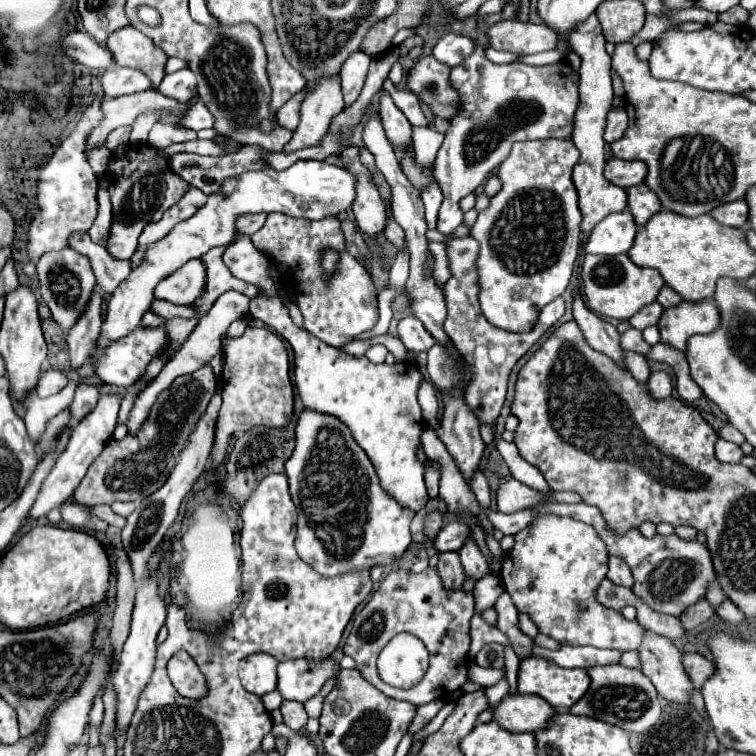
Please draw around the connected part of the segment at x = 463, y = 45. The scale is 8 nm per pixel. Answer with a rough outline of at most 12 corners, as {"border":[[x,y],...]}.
{"border":[[447,34],[433,56],[449,68],[469,56],[469,38]]}

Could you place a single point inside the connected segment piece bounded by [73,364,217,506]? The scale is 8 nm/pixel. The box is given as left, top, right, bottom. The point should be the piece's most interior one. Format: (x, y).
(130, 470)

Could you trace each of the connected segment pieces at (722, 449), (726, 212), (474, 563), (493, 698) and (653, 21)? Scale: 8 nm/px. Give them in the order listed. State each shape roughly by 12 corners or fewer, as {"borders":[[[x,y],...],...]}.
{"borders":[[[719,440],[715,456],[721,462],[739,464],[743,452],[737,444]],[[745,200],[717,206],[711,216],[725,226],[743,228],[749,208]],[[473,540],[459,550],[467,578],[479,582],[489,574]],[[505,676],[491,688],[485,688],[489,708],[497,706],[509,692]],[[647,16],[643,30],[631,40],[639,44],[643,40],[655,40],[671,18]]]}

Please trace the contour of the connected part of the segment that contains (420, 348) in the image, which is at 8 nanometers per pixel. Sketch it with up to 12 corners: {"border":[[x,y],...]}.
{"border":[[405,316],[399,338],[413,354],[427,352],[435,340],[415,316]]}

